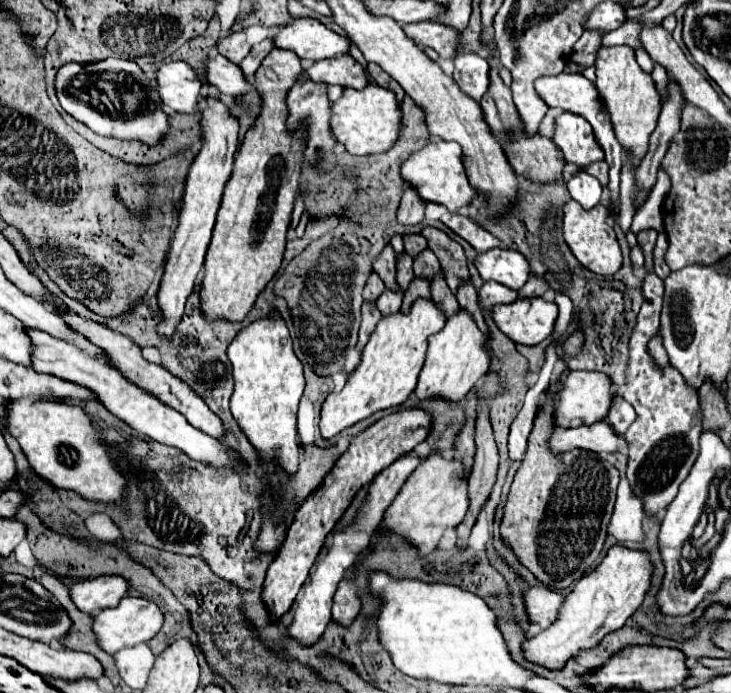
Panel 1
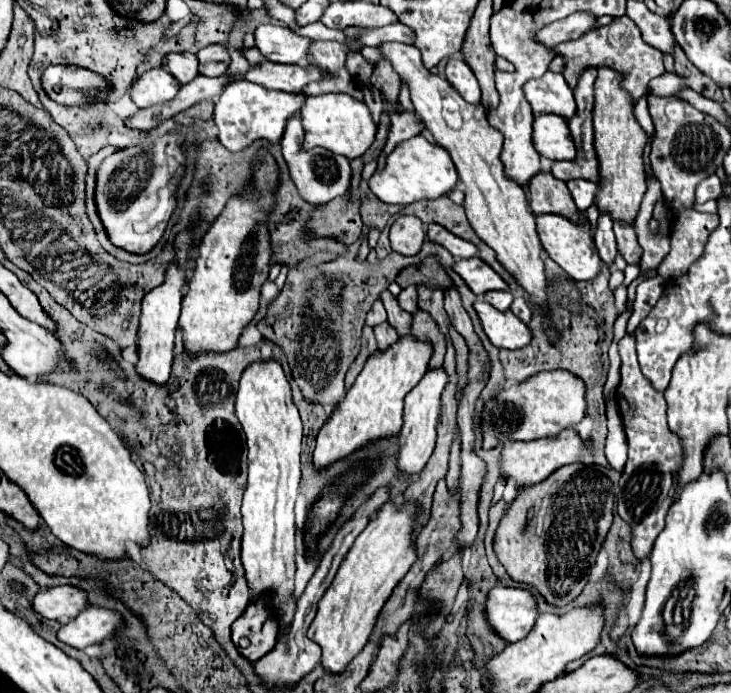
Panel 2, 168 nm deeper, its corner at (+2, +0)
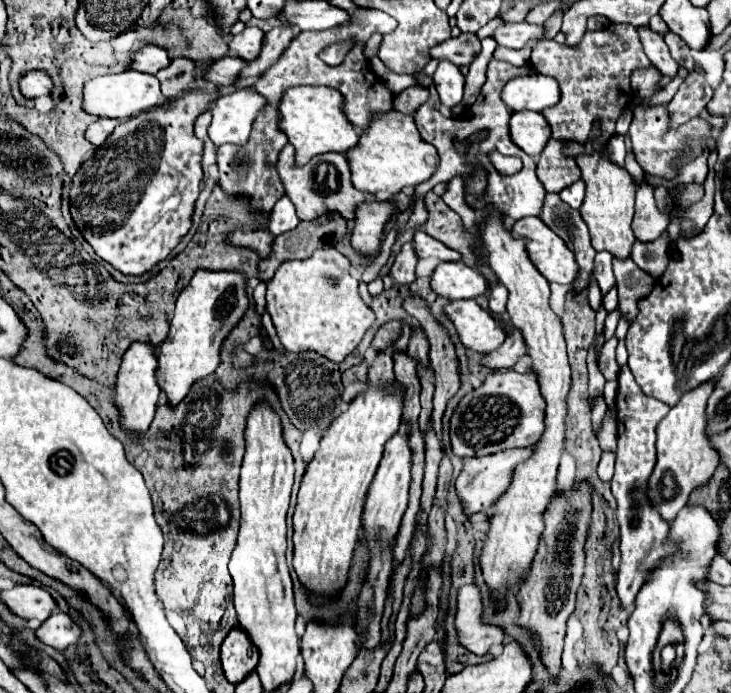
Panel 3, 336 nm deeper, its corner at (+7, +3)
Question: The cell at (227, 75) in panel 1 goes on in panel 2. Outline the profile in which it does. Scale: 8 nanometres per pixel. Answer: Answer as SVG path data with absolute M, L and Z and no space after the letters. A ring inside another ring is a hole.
M167 53L165 55L165 63L167 69L171 69L171 73L175 75L175 79L179 79L179 83L189 83L191 79L195 79L197 73L197 57L193 53Z

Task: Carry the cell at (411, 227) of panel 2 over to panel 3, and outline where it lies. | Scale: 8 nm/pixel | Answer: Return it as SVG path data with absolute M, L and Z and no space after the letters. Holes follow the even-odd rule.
M408 242L402 246L402 250L396 254L396 260L392 264L392 276L396 280L396 284L408 284L414 280L414 270L416 270L416 252L414 252L414 244Z

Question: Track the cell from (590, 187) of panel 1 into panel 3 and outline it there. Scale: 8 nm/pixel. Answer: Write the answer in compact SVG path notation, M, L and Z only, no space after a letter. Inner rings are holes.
M582 180L574 182L572 186L566 186L562 192L560 192L560 198L570 204L572 208L580 208L582 206L582 200L584 200L584 194L586 194L586 184Z

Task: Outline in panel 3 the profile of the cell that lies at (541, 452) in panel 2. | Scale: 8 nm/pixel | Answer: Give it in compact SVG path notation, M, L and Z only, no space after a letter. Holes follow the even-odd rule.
M526 446L526 448L510 448L510 450L502 450L490 456L480 456L480 458L466 458L464 460L464 468L456 480L456 490L460 494L464 512L468 516L472 516L474 512L484 512L488 510L512 484L512 476L514 476L514 468L520 462L526 462L530 456L534 454L534 446Z

